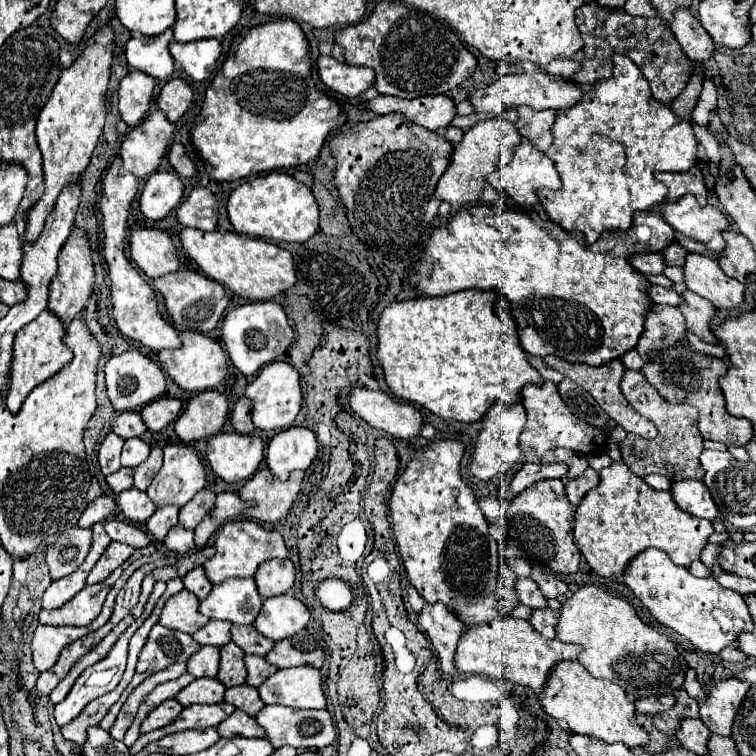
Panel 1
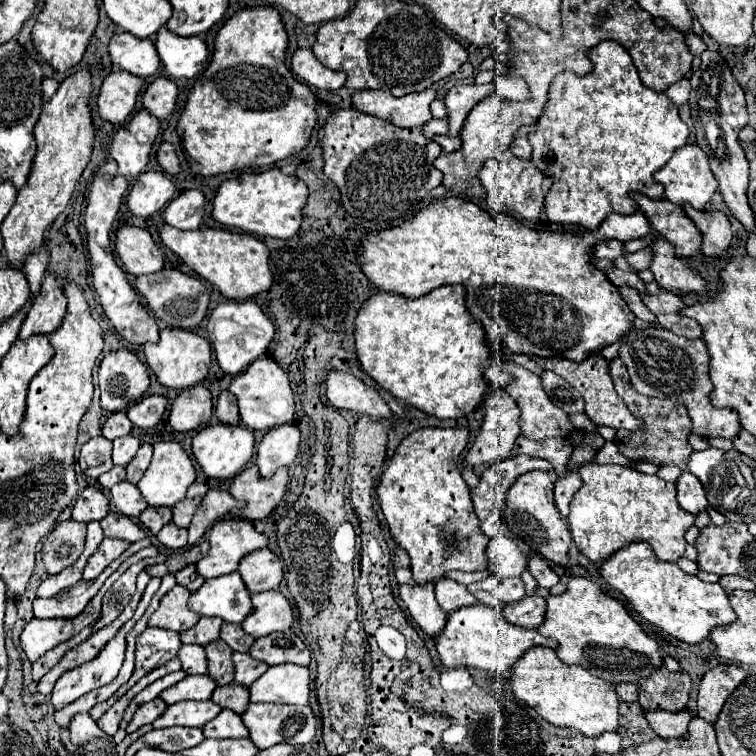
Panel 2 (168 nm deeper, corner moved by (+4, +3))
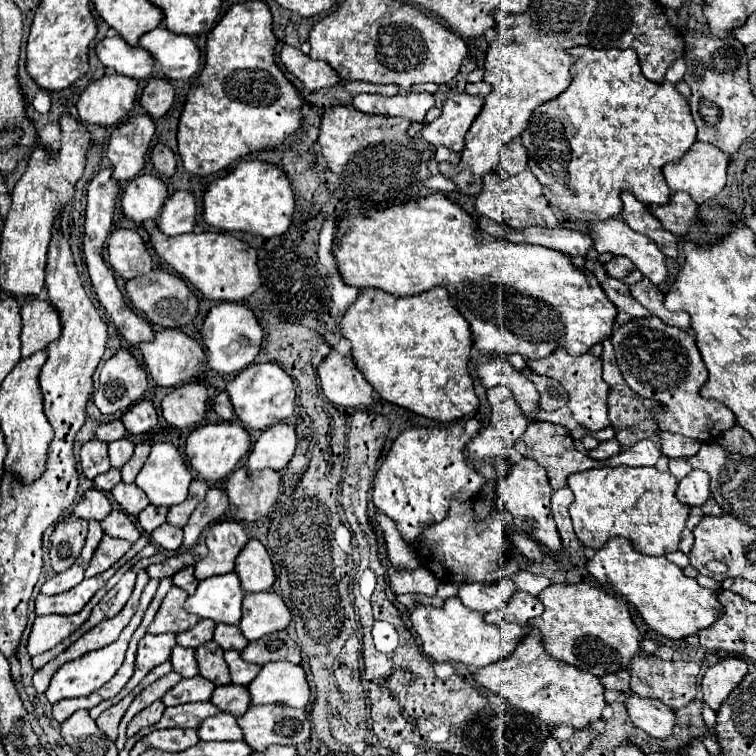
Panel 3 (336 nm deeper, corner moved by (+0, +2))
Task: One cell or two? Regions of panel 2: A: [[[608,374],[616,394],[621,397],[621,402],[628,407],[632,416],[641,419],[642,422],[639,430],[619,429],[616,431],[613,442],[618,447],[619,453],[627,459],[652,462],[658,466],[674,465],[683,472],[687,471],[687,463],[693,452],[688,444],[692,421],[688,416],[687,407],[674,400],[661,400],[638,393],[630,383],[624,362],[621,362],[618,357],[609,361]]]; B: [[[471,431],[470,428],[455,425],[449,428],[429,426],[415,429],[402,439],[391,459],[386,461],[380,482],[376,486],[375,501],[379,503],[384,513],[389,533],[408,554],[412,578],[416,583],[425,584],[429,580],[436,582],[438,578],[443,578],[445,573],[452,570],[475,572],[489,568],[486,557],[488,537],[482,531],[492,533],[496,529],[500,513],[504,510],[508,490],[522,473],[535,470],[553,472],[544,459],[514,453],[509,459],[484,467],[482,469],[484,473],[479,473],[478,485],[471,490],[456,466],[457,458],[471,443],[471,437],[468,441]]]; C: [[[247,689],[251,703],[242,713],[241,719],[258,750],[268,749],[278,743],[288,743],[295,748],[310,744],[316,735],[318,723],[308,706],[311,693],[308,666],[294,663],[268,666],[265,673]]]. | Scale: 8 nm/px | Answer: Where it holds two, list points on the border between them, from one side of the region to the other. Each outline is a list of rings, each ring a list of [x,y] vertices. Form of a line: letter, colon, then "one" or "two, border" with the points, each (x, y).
A: one
B: two, border (471, 490), (470, 500), (472, 509), (481, 531)
C: two, border (251, 702), (274, 702), (307, 706)

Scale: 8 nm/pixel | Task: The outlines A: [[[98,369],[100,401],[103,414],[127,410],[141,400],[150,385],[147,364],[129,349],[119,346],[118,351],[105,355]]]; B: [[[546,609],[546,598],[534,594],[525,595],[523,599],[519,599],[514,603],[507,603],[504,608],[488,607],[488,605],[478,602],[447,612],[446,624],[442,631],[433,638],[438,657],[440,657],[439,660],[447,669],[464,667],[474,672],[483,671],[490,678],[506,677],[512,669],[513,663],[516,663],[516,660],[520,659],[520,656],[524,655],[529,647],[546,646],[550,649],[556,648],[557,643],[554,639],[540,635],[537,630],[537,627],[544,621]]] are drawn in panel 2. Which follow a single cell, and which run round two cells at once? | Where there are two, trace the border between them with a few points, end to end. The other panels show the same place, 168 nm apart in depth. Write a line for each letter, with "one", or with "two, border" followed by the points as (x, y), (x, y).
A: one
B: two, border (500, 608), (500, 615), (509, 622), (517, 626), (536, 629)

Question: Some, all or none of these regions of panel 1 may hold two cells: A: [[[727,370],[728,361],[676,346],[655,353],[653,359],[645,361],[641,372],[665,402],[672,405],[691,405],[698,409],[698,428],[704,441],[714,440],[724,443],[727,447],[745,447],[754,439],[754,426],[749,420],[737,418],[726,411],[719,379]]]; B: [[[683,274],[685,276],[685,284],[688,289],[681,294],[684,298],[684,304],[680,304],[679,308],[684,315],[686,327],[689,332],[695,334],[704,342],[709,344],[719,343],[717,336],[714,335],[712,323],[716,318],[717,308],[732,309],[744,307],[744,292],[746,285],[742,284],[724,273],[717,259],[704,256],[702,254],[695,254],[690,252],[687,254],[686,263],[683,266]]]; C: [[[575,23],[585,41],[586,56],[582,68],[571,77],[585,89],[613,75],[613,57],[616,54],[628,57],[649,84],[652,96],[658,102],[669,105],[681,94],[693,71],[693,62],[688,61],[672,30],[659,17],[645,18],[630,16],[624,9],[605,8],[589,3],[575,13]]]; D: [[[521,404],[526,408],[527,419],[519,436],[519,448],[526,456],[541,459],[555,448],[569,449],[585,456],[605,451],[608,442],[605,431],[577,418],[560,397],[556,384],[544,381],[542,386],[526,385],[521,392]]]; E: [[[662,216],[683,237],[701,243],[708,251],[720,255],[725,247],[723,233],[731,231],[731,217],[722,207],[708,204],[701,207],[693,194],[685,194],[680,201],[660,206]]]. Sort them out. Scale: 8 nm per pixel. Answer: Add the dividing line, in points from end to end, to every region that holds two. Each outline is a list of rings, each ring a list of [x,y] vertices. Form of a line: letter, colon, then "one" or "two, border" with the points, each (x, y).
A: one
B: two, border (687, 290), (698, 293), (716, 309)
C: one
D: one
E: one

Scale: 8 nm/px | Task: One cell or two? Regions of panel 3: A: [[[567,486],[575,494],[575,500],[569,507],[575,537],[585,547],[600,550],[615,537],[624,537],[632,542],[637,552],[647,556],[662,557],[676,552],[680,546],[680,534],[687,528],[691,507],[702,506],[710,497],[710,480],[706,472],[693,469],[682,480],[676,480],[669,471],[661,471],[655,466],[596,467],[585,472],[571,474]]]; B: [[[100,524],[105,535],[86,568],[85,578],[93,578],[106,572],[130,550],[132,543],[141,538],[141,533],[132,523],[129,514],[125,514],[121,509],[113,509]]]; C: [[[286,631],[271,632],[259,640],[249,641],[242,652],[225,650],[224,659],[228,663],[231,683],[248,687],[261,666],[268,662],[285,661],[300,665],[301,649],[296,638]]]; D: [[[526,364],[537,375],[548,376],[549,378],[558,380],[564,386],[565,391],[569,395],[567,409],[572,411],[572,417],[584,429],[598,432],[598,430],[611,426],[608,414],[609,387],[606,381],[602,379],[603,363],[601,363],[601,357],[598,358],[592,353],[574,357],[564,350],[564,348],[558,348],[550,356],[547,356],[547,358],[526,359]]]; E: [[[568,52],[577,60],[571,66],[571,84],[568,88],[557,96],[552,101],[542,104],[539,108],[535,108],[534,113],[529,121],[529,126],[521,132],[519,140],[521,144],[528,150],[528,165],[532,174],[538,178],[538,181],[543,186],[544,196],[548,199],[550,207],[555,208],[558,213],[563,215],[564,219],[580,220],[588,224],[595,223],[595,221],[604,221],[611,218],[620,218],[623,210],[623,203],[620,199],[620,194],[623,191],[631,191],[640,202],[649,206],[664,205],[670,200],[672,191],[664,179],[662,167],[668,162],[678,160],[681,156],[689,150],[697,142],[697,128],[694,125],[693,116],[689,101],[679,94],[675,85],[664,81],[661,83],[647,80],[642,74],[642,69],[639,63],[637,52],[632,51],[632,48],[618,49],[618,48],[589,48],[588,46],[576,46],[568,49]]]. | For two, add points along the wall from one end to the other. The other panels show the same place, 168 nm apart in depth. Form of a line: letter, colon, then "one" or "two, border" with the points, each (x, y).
A: two, border (679, 481), (674, 495), (681, 503), (691, 506)
B: two, border (105, 535), (119, 537), (131, 543)
C: two, border (241, 652), (240, 654), (244, 659), (257, 663), (260, 666)
D: one
E: one

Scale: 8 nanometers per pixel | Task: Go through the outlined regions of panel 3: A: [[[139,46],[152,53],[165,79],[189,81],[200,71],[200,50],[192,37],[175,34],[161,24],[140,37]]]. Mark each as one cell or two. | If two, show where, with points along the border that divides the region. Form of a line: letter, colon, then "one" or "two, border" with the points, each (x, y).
A: one

